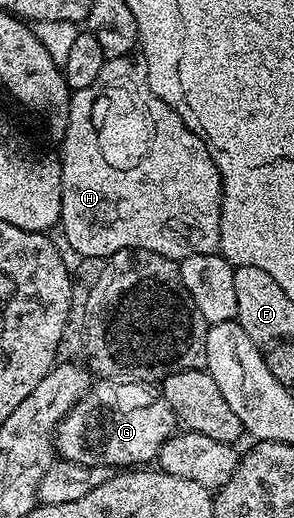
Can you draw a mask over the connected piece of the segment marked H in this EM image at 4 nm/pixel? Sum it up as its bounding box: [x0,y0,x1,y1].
[59,54,221,261]

